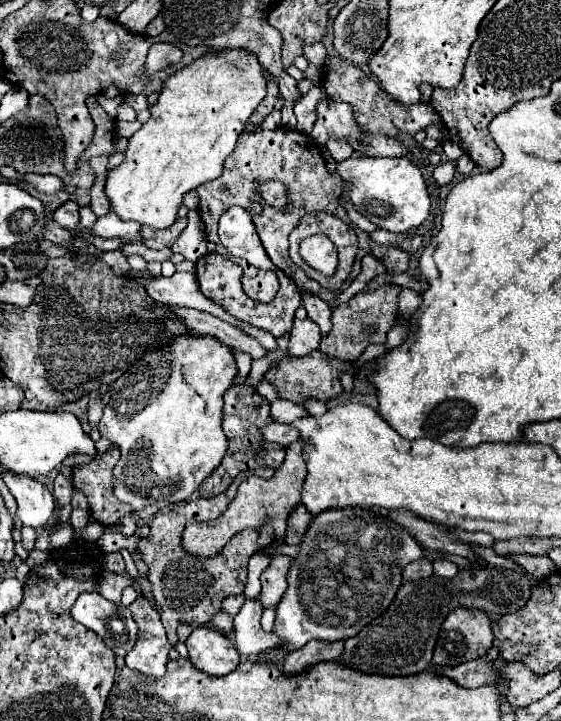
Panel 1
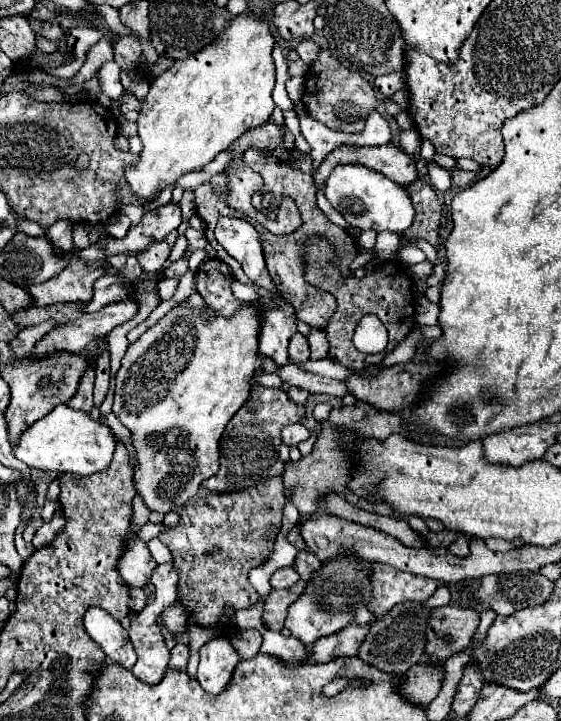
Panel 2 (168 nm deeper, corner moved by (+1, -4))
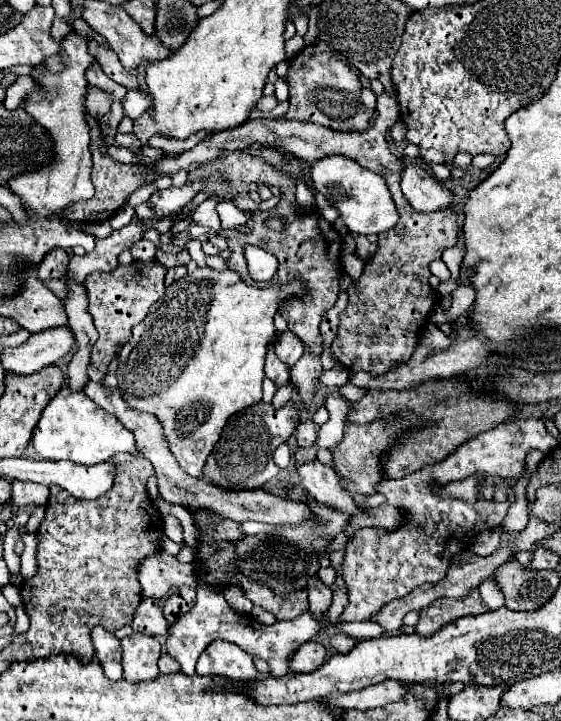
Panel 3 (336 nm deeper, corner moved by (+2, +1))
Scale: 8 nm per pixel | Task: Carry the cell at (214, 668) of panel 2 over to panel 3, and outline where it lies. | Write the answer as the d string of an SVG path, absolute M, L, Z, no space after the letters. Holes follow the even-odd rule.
M214 641L208 645L196 663L196 673L212 677L222 675L232 681L254 681L258 677L252 657L228 641Z

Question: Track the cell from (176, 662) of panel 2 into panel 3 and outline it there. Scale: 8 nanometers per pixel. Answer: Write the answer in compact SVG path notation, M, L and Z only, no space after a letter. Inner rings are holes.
M162 653L158 659L158 669L160 669L160 675L168 675L168 673L180 671L180 665L174 659L170 659L168 653Z

